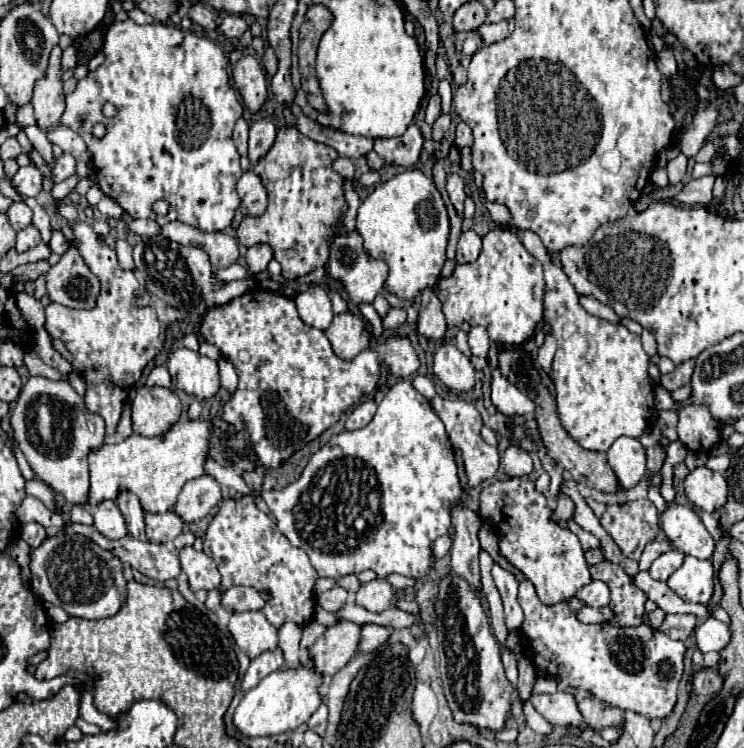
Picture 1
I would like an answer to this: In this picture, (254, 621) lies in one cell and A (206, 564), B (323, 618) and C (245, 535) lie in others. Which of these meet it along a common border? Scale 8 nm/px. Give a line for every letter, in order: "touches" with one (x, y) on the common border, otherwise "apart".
A: apart
B: apart
C: touches (268, 620)

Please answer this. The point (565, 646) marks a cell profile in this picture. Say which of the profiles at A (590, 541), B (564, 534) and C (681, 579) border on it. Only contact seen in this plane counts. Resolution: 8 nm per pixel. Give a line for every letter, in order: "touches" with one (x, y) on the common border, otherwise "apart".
A: apart
B: touches (538, 596)
C: apart

